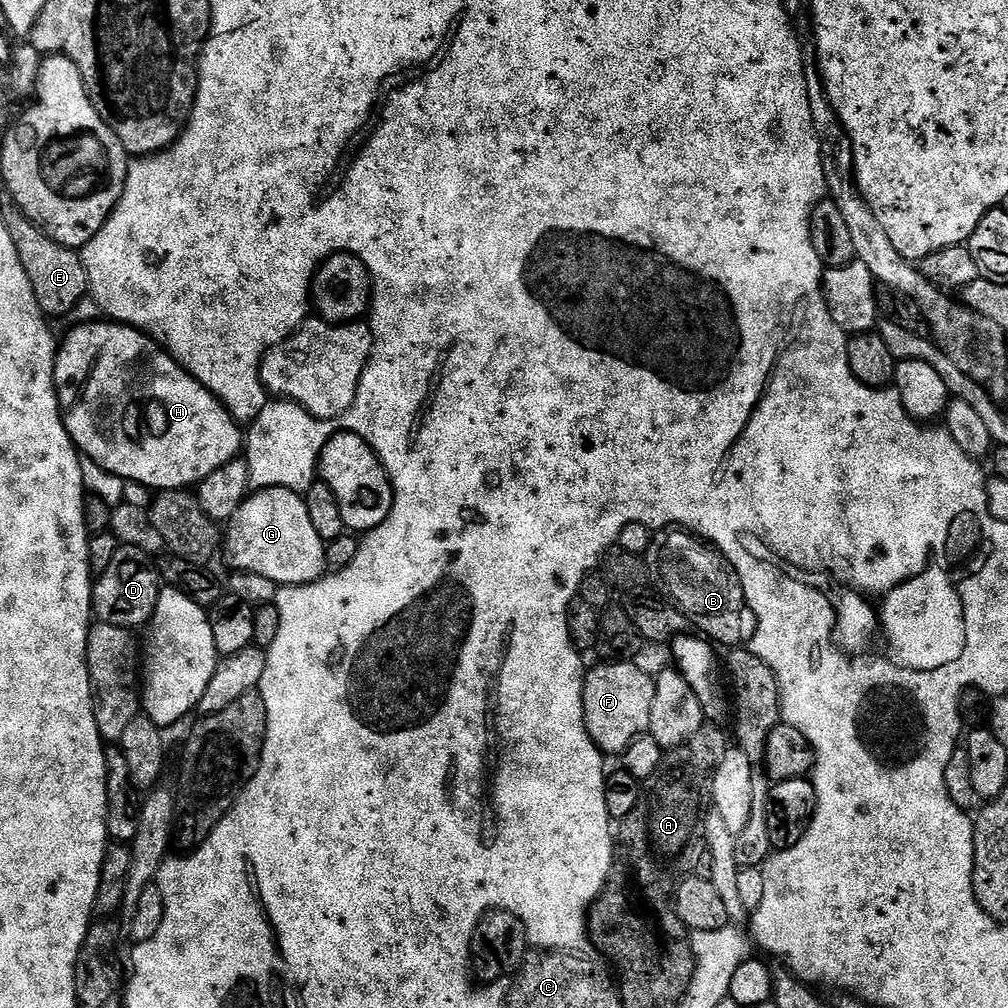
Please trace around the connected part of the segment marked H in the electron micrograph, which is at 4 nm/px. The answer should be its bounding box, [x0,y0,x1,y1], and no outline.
[55,322,242,490]

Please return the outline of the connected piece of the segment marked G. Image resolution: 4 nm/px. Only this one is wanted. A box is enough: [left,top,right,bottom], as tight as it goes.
[222,487,326,587]

